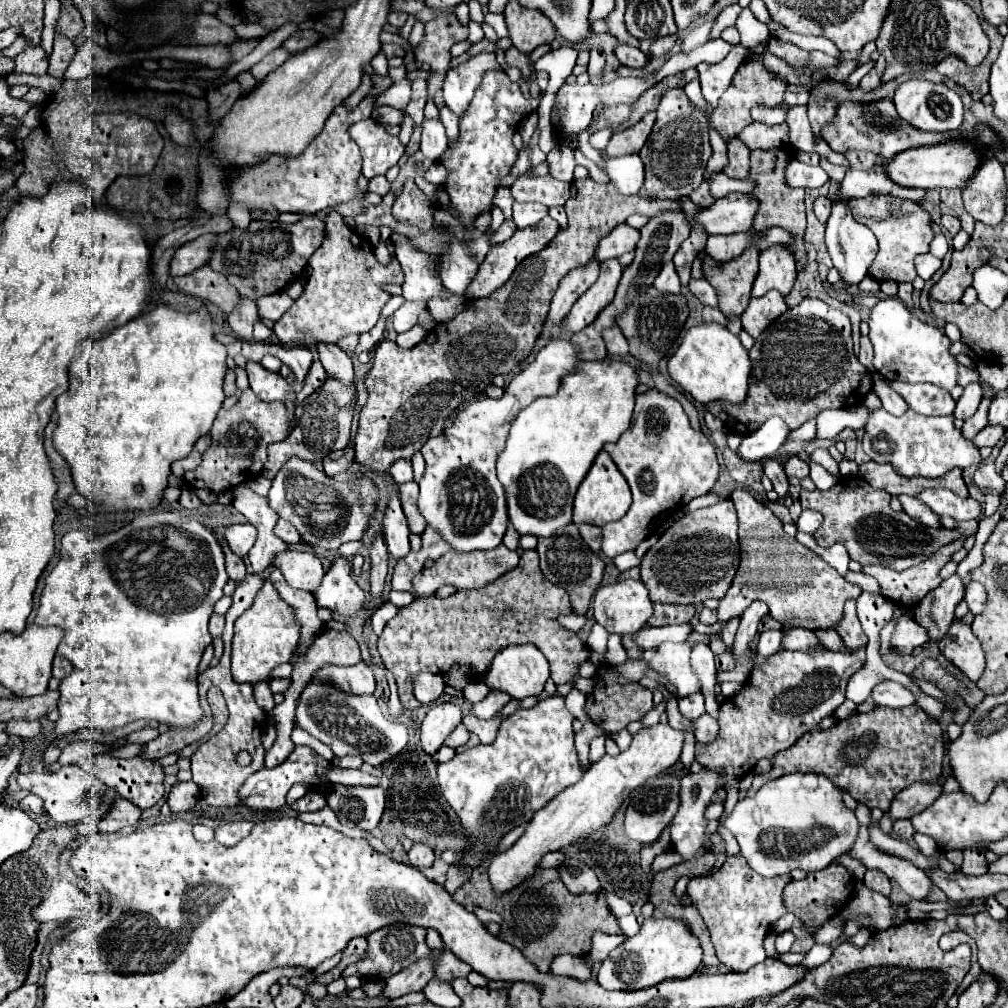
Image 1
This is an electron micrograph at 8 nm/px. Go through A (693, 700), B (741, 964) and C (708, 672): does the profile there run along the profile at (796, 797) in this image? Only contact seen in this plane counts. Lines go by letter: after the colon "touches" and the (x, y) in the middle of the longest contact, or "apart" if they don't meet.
A: apart
B: touches (758, 872)
C: apart

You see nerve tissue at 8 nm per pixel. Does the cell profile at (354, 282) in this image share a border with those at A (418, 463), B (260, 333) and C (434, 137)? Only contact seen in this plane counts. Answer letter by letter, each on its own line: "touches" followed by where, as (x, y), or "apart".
A: apart
B: touches (272, 331)
C: apart

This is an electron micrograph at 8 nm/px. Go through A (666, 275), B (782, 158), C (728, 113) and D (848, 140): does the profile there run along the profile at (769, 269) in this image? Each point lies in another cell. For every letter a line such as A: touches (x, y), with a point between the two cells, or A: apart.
A: apart
B: touches (793, 258)
C: apart
D: apart

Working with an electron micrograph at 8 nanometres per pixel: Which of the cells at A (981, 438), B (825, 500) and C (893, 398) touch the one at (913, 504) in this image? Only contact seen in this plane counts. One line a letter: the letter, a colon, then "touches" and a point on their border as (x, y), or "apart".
A: apart
B: touches (919, 520)
C: apart

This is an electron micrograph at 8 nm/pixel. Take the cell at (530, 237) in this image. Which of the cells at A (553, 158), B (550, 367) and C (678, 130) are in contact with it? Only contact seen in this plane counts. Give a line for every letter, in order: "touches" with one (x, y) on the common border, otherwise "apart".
A: apart
B: apart
C: apart

